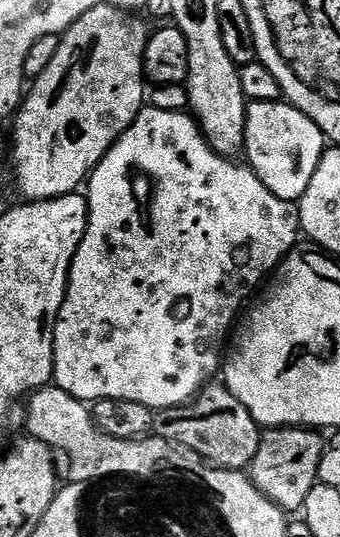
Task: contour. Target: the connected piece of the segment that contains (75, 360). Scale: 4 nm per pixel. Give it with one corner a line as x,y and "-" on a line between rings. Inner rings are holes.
152,106
142,107
128,130
113,143
111,150
107,150
107,154
99,161
87,181
87,189
89,188
87,230
73,259
69,271
69,288
65,292
61,312
57,315
57,325
53,327
53,380
56,387
82,402
126,400
160,410
188,404
216,377
213,376
216,372
218,375
223,364
223,349
231,336
229,327
232,326
233,319
235,324
239,313
246,307
245,299
249,295
252,297
262,287
266,277
276,272
278,264
285,259
289,251
297,247
299,237
302,235
301,213
298,205
292,200
284,200
271,194
271,190
263,186
263,182
253,173
252,168
244,163
241,163
242,165
233,163
237,162
230,157
221,156
206,142
205,135
202,134
201,128
192,115
185,112
159,110

